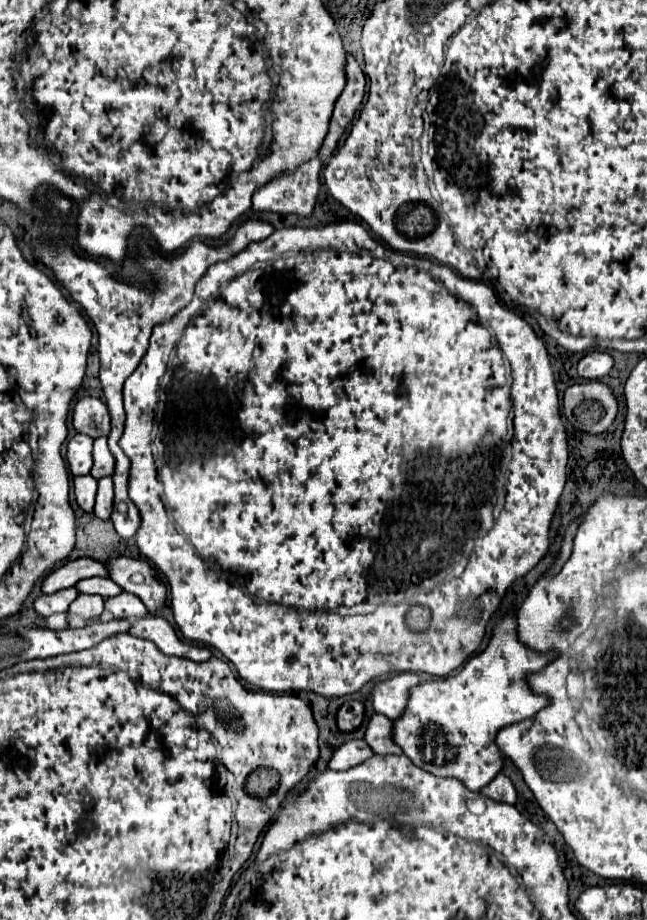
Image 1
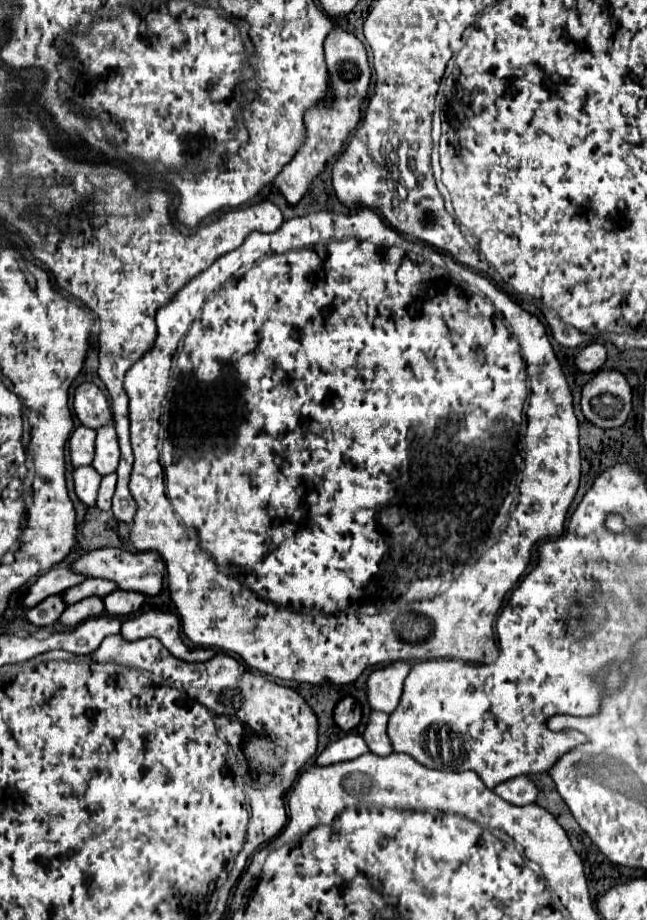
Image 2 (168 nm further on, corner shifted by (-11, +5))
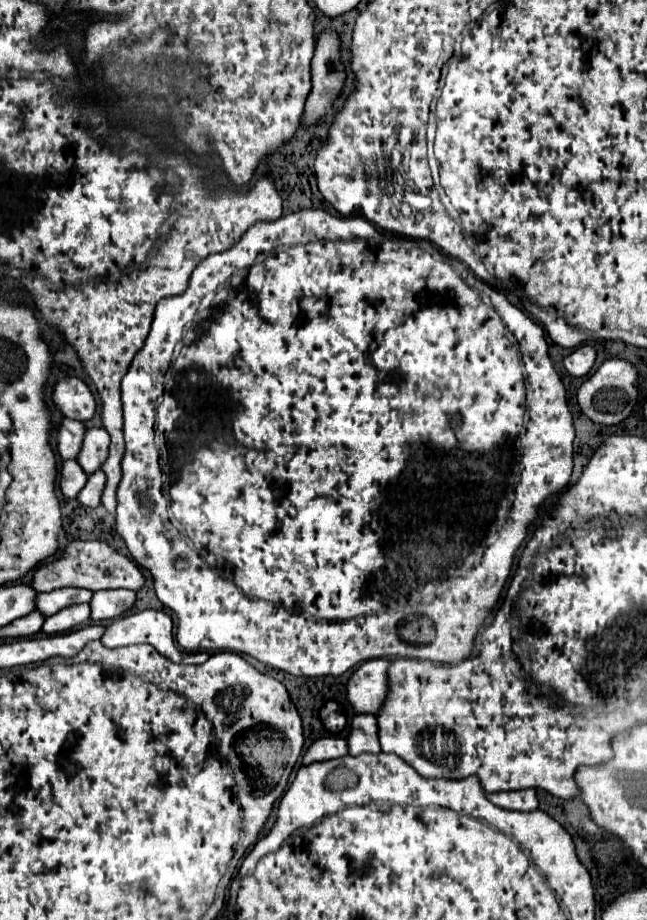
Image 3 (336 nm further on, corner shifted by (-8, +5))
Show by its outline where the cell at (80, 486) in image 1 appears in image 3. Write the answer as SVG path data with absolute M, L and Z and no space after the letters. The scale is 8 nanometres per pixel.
M66 460L62 464L60 490L66 498L76 498L86 482L88 482L88 474L78 466L76 460Z

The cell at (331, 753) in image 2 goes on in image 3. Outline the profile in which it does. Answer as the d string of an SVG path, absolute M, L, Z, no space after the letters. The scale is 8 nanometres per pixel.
M326 736L316 740L308 752L304 754L302 762L304 764L312 764L312 762L322 762L322 760L334 760L334 758L342 758L348 754L348 744L344 738L338 736Z

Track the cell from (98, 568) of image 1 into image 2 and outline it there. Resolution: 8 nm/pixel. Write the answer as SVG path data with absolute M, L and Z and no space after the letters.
M53 568L49 570L47 574L39 576L33 586L27 588L27 592L21 596L21 606L23 608L31 608L31 606L37 606L39 602L43 602L47 596L53 596L53 594L61 594L65 592L67 588L83 582L85 576L81 574L75 574L71 572L69 568Z

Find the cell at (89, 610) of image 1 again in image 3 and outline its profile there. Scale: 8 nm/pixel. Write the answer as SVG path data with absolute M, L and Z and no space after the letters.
M72 604L72 606L58 610L56 614L48 616L42 626L42 632L46 632L46 634L66 632L80 624L86 624L88 620L90 620L90 604Z

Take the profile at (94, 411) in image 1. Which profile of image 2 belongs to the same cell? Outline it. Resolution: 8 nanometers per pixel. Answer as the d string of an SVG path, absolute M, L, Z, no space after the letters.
M83 382L75 388L73 398L73 410L83 426L87 428L101 428L105 424L111 424L111 410L107 404L105 394L91 382Z

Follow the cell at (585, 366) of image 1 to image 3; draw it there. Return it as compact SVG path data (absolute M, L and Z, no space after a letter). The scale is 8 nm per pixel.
M578 346L570 356L564 358L564 368L572 376L586 376L596 362L596 350L592 346Z

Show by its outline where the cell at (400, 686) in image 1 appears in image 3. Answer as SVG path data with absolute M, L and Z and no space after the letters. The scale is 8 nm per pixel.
M368 660L348 680L348 700L356 712L380 712L388 696L390 660Z

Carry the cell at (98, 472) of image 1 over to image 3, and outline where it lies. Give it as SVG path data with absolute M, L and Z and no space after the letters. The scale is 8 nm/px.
M88 428L78 464L84 468L86 474L94 474L102 468L102 464L108 458L108 446L110 446L110 434L104 428Z

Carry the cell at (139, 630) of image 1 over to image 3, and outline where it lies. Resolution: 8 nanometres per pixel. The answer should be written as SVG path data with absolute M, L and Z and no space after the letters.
M144 610L144 612L136 612L130 616L122 616L118 620L114 620L106 632L104 638L100 640L104 646L108 648L120 648L120 646L130 646L130 644L152 644L162 656L166 656L168 660L176 662L176 664L202 664L210 658L208 652L186 652L182 648L178 648L178 644L172 638L172 618L162 612L162 610Z

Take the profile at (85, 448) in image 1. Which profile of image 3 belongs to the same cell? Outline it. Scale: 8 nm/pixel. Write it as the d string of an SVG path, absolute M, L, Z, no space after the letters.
M64 418L58 428L58 452L64 460L74 460L80 454L86 436L86 426L80 420Z

